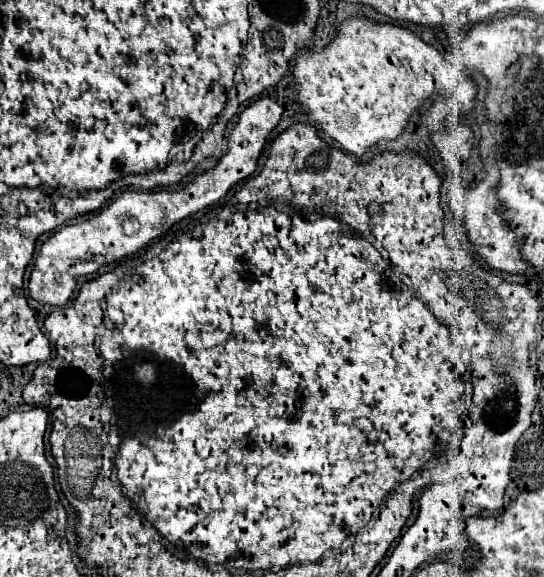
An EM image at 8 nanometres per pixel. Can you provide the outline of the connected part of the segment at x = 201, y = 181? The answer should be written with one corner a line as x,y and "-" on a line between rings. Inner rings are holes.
262,96
260,100
244,108
244,112
240,114
238,124
228,136
228,152
218,160
218,164
206,174
200,174
194,182
190,182
182,190
174,190
174,192
170,190
148,190
148,192
126,190
116,200
112,200
108,206
104,206
96,216
84,222
68,224
60,228
56,234
52,234
42,244
40,254
34,260
32,280
28,280
30,296
42,304
52,304
52,306
66,304
80,276
94,274
102,266
108,266
124,256
138,252
150,240
156,240
166,230
170,230
172,224
224,198
226,192
236,182
244,180
256,170
256,164
266,146
266,140
270,132
278,126
282,112
284,108
276,100

